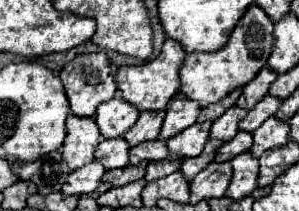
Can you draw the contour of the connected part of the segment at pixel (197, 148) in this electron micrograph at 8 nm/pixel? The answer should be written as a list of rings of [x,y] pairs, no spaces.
[[[210,120],[206,122],[196,122],[190,128],[182,130],[174,138],[168,140],[168,150],[170,158],[194,158],[200,156],[204,150],[204,144],[210,136]]]

